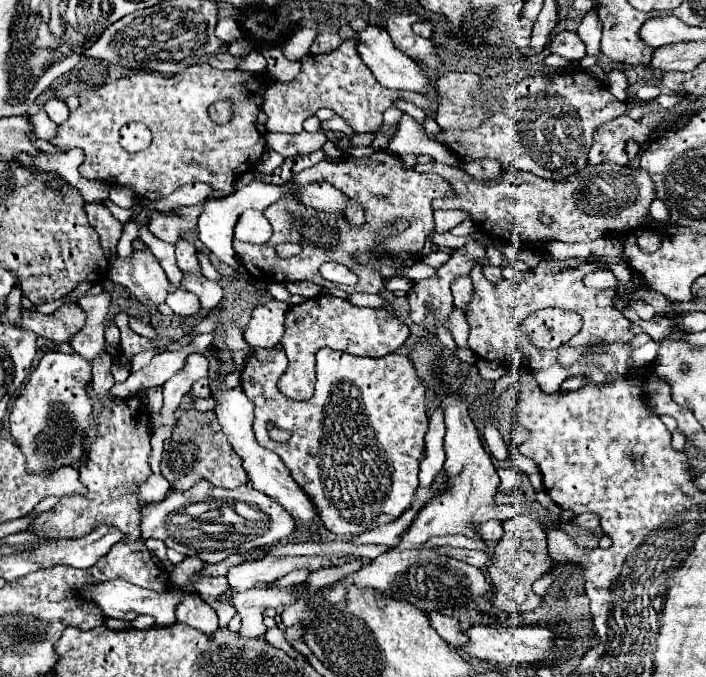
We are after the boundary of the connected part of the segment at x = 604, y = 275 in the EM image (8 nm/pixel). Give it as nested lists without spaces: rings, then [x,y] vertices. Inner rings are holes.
[[[596,270],[594,274],[590,274],[586,278],[586,284],[588,286],[594,286],[594,288],[608,288],[608,286],[614,286],[616,288],[616,278],[612,272],[606,272],[606,270]]]

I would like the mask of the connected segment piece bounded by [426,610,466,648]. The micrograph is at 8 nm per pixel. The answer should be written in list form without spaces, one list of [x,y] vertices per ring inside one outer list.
[[[434,610],[428,612],[426,616],[428,616],[430,626],[432,626],[452,648],[462,648],[462,646],[466,644],[466,636],[462,634],[460,624],[458,624],[456,618],[448,618],[448,616],[444,616],[444,614],[440,614],[440,612],[434,612]]]

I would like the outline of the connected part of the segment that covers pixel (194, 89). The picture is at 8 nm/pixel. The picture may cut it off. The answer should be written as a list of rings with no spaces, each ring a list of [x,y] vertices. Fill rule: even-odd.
[[[208,62],[194,64],[186,68],[186,72],[178,72],[174,76],[164,76],[156,72],[140,70],[132,76],[124,76],[120,80],[102,84],[94,90],[82,90],[78,94],[80,106],[70,110],[70,116],[58,124],[56,138],[50,142],[60,148],[82,148],[86,158],[80,164],[80,174],[88,180],[104,180],[110,186],[128,186],[136,192],[142,202],[154,202],[172,194],[176,188],[190,184],[190,182],[208,182],[214,192],[210,198],[228,196],[234,190],[234,180],[244,172],[254,170],[260,164],[262,152],[266,148],[264,136],[254,128],[256,116],[262,108],[262,96],[268,90],[262,74],[240,72],[240,70],[216,70]],[[218,100],[232,102],[232,118],[228,124],[214,124],[208,116],[208,108]],[[126,120],[142,122],[152,132],[152,144],[142,152],[126,152],[120,146],[118,130],[126,124]]]

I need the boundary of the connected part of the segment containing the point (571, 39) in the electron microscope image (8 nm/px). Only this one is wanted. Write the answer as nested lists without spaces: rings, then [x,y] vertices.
[[[564,30],[554,38],[554,44],[550,46],[550,52],[560,54],[566,60],[580,60],[586,54],[586,46],[576,32]]]

